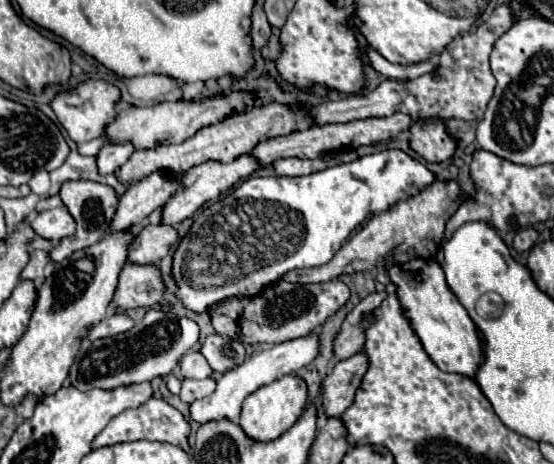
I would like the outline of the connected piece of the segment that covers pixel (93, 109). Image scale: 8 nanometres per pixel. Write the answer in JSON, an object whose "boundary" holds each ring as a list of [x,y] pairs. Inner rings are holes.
{"boundary":[[[87,80],[87,82],[79,84],[75,90],[59,94],[51,102],[51,108],[57,114],[57,120],[61,122],[61,126],[67,130],[69,138],[77,144],[83,144],[93,138],[103,136],[105,126],[115,118],[117,100],[119,100],[119,88],[115,88],[103,80]]]}

